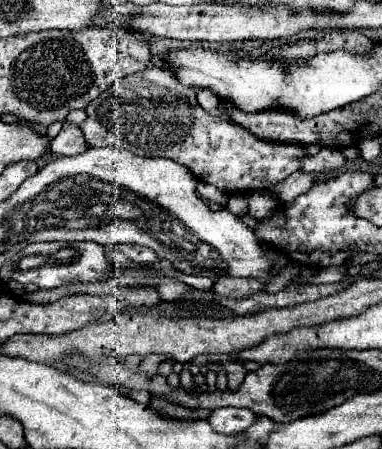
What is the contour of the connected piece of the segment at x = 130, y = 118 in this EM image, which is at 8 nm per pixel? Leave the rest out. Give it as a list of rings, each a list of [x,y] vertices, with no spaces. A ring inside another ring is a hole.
[[[160,68],[148,72],[114,82],[86,106],[88,118],[80,128],[90,146],[124,146],[142,156],[168,156],[226,194],[264,190],[270,182],[276,184],[300,170],[304,152],[298,144],[260,140],[242,126],[204,112],[196,102],[196,88],[180,84],[174,72]],[[148,72],[156,82],[146,78]]]

